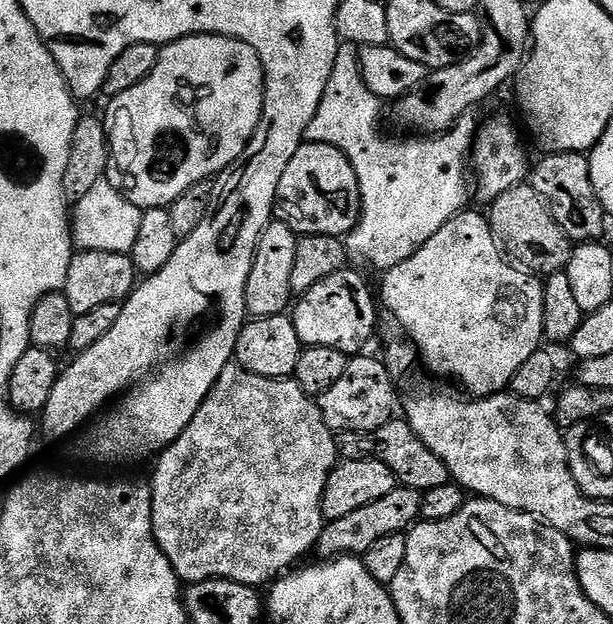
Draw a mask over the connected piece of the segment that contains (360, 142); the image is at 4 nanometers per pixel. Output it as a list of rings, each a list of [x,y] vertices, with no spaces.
[[[343,43],[336,54],[336,62],[332,66],[332,74],[328,78],[328,86],[324,86],[324,98],[320,98],[320,106],[316,110],[316,118],[306,131],[306,140],[316,144],[336,146],[352,162],[352,170],[356,170],[356,178],[360,186],[360,202],[362,210],[358,214],[356,226],[345,237],[346,255],[358,264],[371,264],[374,268],[385,270],[392,266],[400,266],[440,226],[444,226],[459,212],[467,207],[466,188],[468,192],[468,153],[474,143],[476,120],[467,114],[454,123],[454,127],[441,134],[414,134],[411,140],[397,140],[394,136],[385,136],[382,128],[383,101],[374,96],[358,70],[358,48]]]

